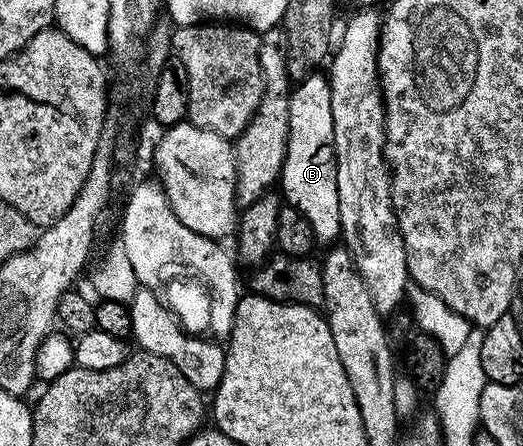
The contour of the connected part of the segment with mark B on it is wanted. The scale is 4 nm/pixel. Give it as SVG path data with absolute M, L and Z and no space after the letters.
M318 71L292 86L289 95L289 138L279 178L280 192L288 204L293 205L311 223L314 242L336 242L341 236L339 198L336 191L336 155L333 153L333 129L331 113L331 87L328 76Z

